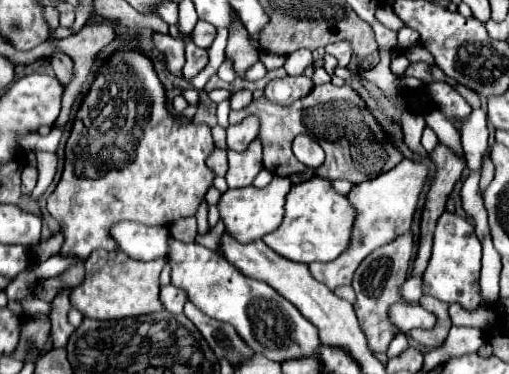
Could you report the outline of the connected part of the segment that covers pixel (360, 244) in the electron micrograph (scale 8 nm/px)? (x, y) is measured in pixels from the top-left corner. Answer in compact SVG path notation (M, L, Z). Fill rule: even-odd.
M403 159L395 169L353 187L353 191L349 193L349 201L353 203L353 207L357 211L357 219L355 219L355 229L353 229L349 249L341 257L337 257L335 261L309 263L309 273L317 281L325 283L329 289L335 289L339 285L351 285L355 269L373 249L387 245L389 241L393 241L395 237L399 237L411 229L417 201L419 201L419 195L425 191L427 181L429 181L427 161Z

